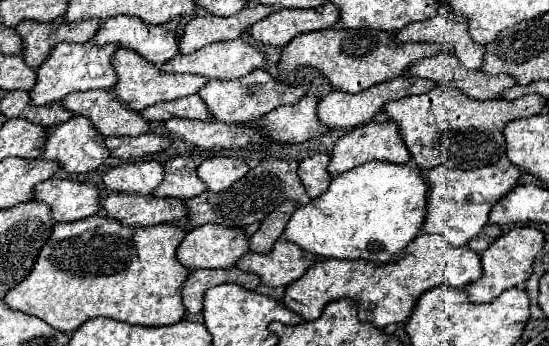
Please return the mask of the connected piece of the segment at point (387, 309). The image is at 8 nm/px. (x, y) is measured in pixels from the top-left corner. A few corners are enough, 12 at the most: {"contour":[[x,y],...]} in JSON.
{"contour":[[420,234],[398,260],[318,260],[282,304],[316,320],[350,298],[364,322],[408,320],[434,286],[482,276],[480,254]]}

